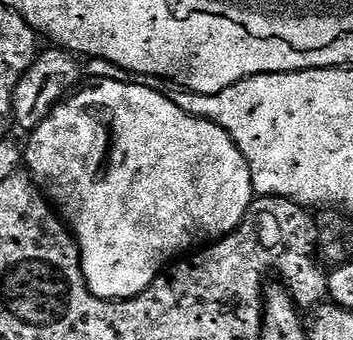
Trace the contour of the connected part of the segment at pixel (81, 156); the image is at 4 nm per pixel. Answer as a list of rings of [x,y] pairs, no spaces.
[[[100,79],[90,84],[92,87],[84,86],[82,89],[76,90],[67,96],[63,102],[58,103],[51,110],[49,117],[45,117],[45,121],[41,121],[41,125],[37,125],[37,129],[30,132],[28,143],[25,143],[25,167],[29,172],[35,184],[39,186],[40,191],[47,196],[48,200],[57,208],[58,214],[65,220],[70,232],[75,237],[75,242],[79,245],[79,256],[83,262],[83,276],[89,285],[89,289],[97,297],[102,299],[133,299],[141,294],[145,289],[149,289],[149,285],[155,279],[159,278],[161,272],[172,261],[178,260],[180,257],[186,256],[188,253],[194,252],[196,249],[202,248],[204,245],[210,244],[216,239],[222,239],[225,235],[230,235],[232,231],[238,231],[241,221],[250,211],[253,200],[256,198],[255,185],[251,180],[251,169],[247,164],[247,159],[241,153],[241,149],[229,137],[229,133],[225,129],[221,129],[215,123],[211,123],[207,119],[199,119],[196,115],[185,113],[185,109],[181,109],[177,105],[173,105],[173,101],[169,101],[169,97],[165,97],[161,93],[157,93],[153,89],[145,89],[145,85],[129,85],[121,81],[113,81],[112,79]]]

